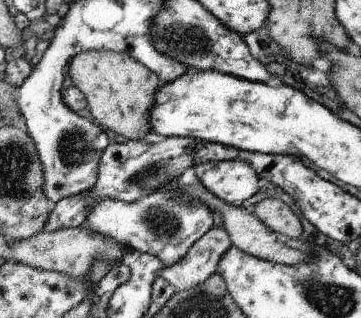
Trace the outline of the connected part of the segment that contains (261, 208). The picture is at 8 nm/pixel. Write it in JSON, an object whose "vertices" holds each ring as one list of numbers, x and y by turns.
{"vertices":[[264,199,252,207,251,211,274,232,291,239,297,239,302,234,300,219,280,199]]}

